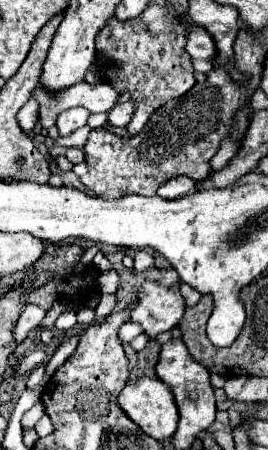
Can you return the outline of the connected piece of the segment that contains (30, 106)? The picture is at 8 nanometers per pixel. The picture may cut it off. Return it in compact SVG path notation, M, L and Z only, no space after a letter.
M29 99L27 101L27 105L19 111L19 115L17 115L17 121L21 123L21 127L29 133L33 127L35 127L35 117L37 117L37 109L39 109L39 105L37 105L37 99Z

